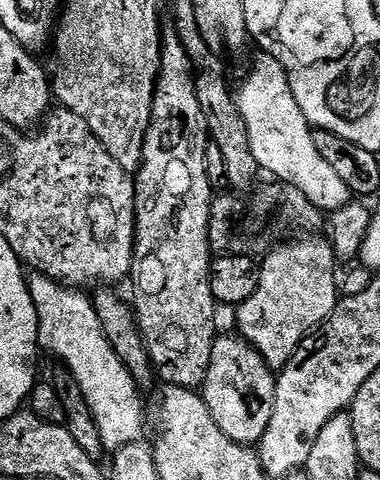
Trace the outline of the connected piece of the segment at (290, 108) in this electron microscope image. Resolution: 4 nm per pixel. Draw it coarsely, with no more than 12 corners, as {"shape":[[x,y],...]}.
{"shape":[[272,54],[235,95],[262,173],[326,214],[351,203]]}

